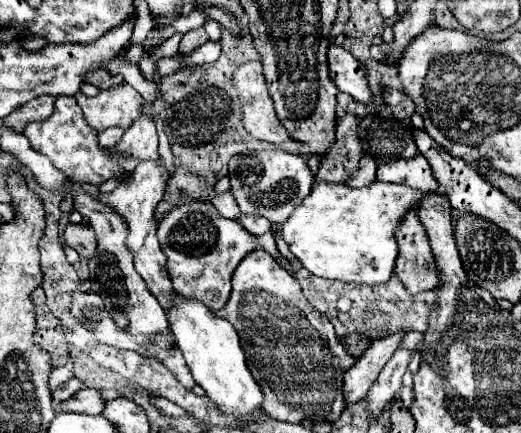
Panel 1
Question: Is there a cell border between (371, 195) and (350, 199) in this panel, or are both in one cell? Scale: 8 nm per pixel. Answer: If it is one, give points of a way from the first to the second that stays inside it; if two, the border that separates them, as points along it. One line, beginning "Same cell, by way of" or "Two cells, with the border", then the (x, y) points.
Same cell, by way of (361, 195)

